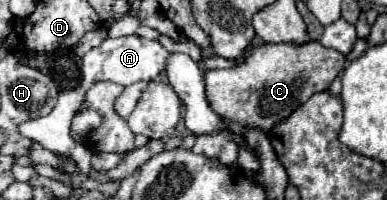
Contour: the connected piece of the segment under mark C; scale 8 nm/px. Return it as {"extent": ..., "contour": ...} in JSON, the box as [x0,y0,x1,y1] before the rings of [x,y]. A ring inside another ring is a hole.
{"extent":[205,41,345,131],"contour":[[[319,41],[305,45],[259,45],[251,49],[243,65],[231,69],[207,69],[205,91],[215,113],[241,127],[259,127],[271,131],[277,121],[285,119],[297,105],[305,103],[313,93],[325,91],[345,67],[345,55],[323,47]]]}

